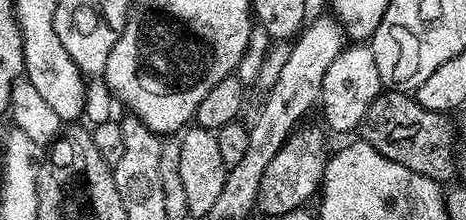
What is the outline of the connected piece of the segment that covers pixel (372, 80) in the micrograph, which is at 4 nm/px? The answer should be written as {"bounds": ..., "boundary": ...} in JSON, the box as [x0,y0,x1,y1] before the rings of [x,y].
{"bounds":[319,46,382,132],"boundary":[[[346,46],[328,66],[327,73],[323,74],[319,110],[321,109],[321,115],[325,118],[324,126],[330,132],[331,130],[356,132],[367,109],[371,109],[371,105],[382,90],[379,69],[375,69],[375,53],[372,46]]]}

